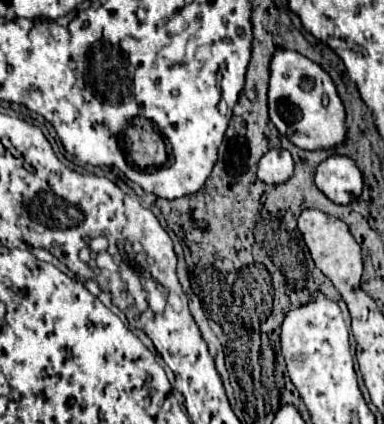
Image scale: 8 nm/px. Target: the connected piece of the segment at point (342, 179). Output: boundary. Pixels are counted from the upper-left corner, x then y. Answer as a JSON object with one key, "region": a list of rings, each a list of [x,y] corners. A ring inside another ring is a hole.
{"region":[[[347,156],[323,160],[315,174],[317,188],[335,204],[349,204],[363,190],[363,176]]]}

